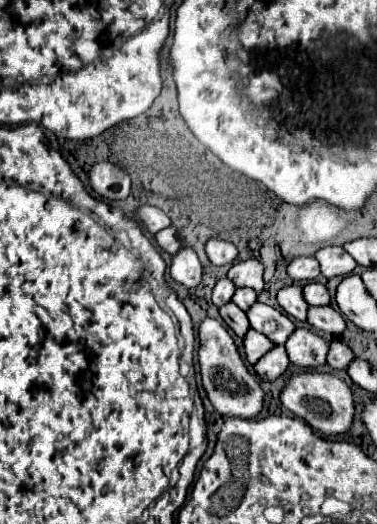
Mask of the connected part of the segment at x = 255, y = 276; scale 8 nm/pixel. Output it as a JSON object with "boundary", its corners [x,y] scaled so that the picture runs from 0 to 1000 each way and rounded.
{"boundary":[[[653,494],[637,502],[621,502],[605,517],[605,532],[626,544],[626,548],[663,548],[679,559],[695,555],[700,536],[695,536],[695,502],[679,494]]]}

